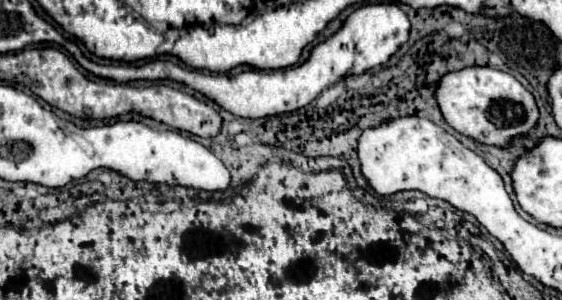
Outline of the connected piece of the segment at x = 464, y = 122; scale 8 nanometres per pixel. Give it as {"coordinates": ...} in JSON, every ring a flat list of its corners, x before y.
{"coordinates":[[467,66,457,72,447,72,441,76,433,96,445,122,453,130,483,144,507,146,513,136,529,132,539,118,531,92,527,92,515,76,491,66]]}

